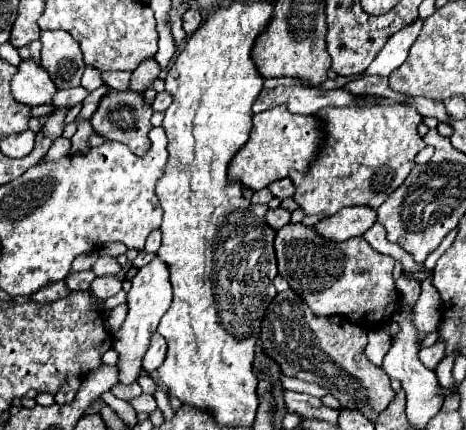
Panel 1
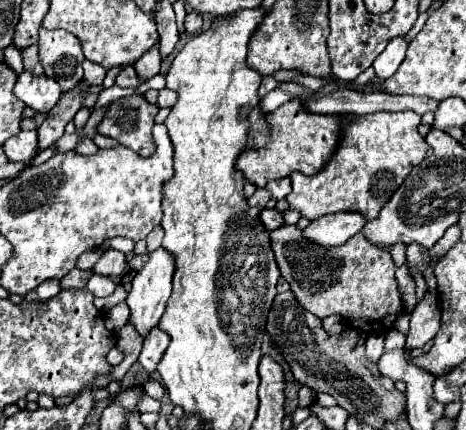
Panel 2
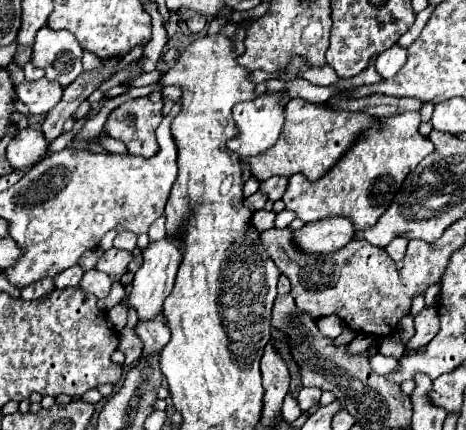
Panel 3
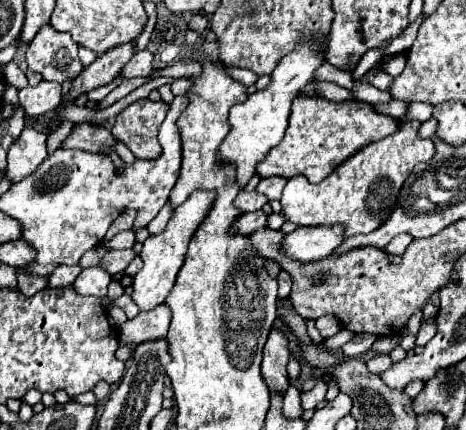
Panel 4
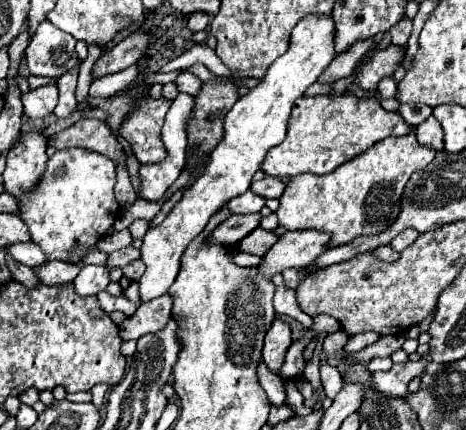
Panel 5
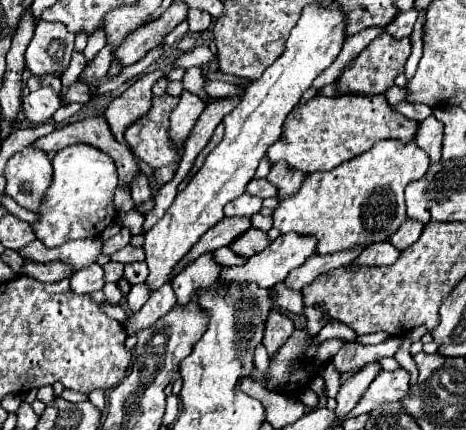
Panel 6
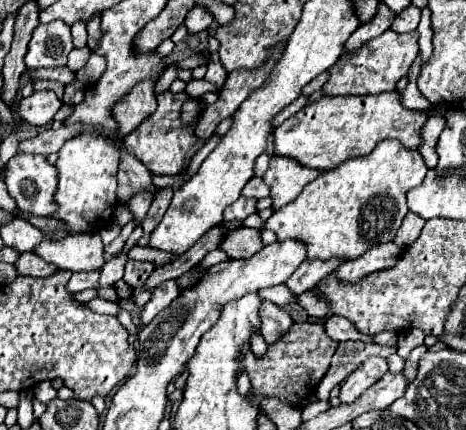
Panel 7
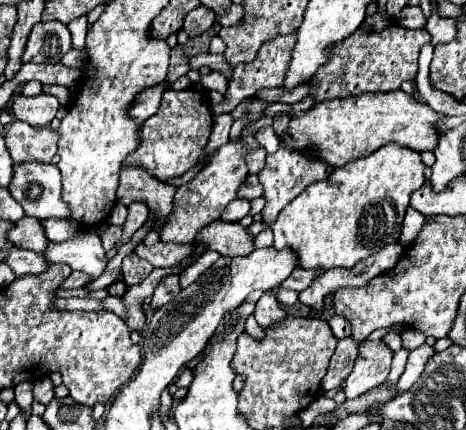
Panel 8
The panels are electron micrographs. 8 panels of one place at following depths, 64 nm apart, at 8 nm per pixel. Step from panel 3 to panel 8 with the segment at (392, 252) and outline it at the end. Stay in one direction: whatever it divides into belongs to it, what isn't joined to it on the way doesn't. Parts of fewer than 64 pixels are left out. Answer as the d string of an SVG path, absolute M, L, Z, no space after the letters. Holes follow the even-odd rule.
M408 206L406 210L406 218L404 218L404 226L402 226L402 236L400 236L400 244L402 246L408 246L410 242L414 242L416 234L422 230L424 226L424 216L420 216L420 212L412 210Z

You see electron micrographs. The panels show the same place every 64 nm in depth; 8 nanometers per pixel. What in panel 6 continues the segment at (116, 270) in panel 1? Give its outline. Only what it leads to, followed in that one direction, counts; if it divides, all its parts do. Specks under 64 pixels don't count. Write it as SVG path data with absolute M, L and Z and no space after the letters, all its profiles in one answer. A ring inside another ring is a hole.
M128 244L126 248L122 248L120 252L112 254L110 256L114 262L122 262L122 264L128 264L128 262L136 262L136 260L144 260L144 248L134 248L132 244Z

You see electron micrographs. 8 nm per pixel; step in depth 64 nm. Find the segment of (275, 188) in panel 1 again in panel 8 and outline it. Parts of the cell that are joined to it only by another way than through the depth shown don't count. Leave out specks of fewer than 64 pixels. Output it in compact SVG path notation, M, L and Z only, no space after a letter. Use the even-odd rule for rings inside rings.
M248 174L244 184L238 188L238 198L246 198L246 200L252 200L252 198L258 198L262 196L262 184L258 182L258 176L256 174Z

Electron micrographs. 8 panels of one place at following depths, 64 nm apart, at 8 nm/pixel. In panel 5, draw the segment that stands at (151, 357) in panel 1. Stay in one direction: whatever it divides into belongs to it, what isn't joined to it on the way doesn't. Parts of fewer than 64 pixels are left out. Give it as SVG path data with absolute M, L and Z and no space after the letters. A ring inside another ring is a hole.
M160 296L160 300L148 300L148 304L138 306L138 310L120 324L120 336L124 340L138 340L148 332L158 332L172 314L172 296Z

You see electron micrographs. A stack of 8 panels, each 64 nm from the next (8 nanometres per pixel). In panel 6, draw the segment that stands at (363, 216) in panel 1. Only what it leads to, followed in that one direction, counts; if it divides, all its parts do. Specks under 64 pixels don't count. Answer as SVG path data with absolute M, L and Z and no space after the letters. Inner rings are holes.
M284 234L278 236L264 252L250 256L244 266L226 266L220 272L220 284L214 288L214 294L226 296L230 286L246 286L246 284L260 284L260 288L272 288L278 282L284 282L286 276L304 264L304 260L314 252L316 240L312 236L298 236L298 234Z

